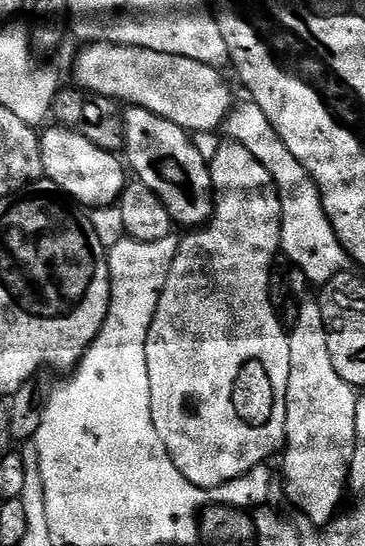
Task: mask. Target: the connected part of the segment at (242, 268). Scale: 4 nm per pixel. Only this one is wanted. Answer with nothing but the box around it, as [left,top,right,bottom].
[145,141,291,488]

